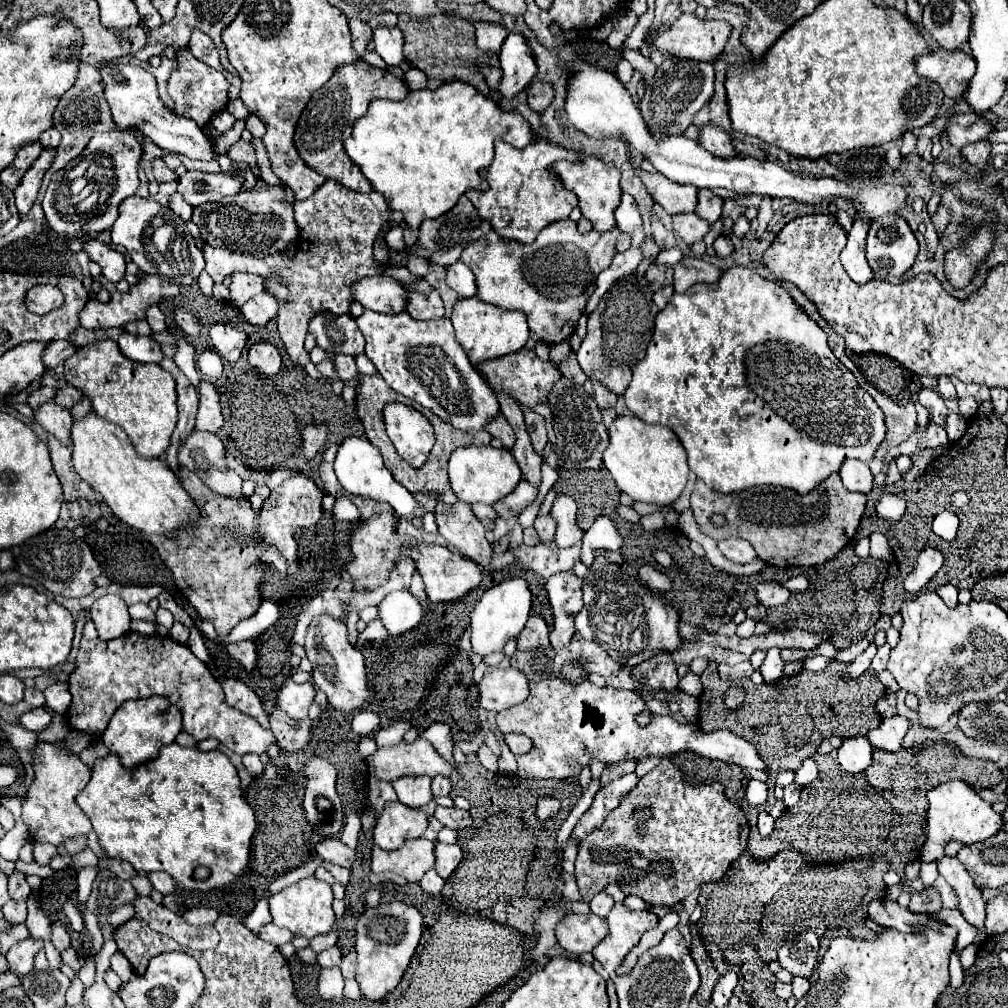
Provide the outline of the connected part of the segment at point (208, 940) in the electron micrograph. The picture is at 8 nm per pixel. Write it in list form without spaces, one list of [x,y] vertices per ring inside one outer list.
[[[147,896],[135,898],[135,916],[145,920],[155,932],[161,932],[181,946],[191,950],[211,950],[219,944],[219,934],[213,924],[191,926],[179,914],[171,912],[167,906],[153,902]]]

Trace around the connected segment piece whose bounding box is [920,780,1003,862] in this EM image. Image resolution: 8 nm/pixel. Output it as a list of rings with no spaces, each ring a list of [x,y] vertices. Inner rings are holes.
[[[945,782],[927,792],[927,838],[921,847],[920,858],[924,862],[938,862],[944,857],[944,846],[949,840],[959,840],[963,844],[983,842],[995,836],[1003,824],[1001,814],[993,812],[991,804],[985,802],[967,782]]]

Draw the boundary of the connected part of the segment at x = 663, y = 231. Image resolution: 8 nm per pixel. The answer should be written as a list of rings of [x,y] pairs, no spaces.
[[[651,216],[651,222],[653,222],[653,226],[651,226],[651,230],[653,230],[653,240],[659,244],[659,248],[671,248],[671,246],[677,244],[675,234],[673,234],[671,230],[667,230],[655,216]]]

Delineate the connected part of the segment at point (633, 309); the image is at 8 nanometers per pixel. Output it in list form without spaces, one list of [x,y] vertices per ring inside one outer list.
[[[633,272],[631,276],[625,276],[621,284],[623,286],[613,286],[589,314],[587,336],[577,352],[583,372],[591,380],[601,380],[617,396],[621,396],[629,386],[631,368],[645,356],[645,348],[653,336],[653,322],[659,312],[645,274]]]

